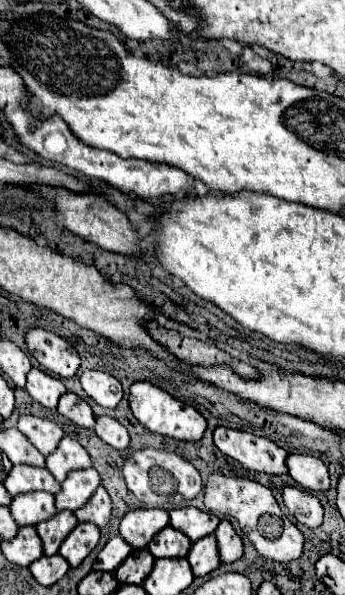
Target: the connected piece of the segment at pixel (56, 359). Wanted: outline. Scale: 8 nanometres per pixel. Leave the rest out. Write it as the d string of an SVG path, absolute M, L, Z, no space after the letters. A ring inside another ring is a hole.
M35 328L27 332L25 340L27 340L29 352L45 370L57 374L59 378L75 376L79 368L79 354L65 338L49 330Z

